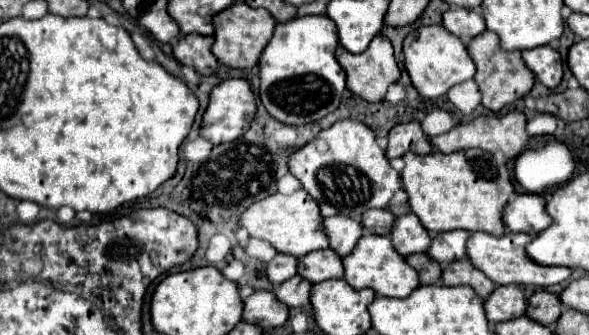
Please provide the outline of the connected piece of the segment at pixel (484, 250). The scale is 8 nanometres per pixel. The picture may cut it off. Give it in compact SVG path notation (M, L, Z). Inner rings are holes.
M472 233L468 239L468 257L474 267L478 267L486 277L490 277L496 285L534 285L534 287L550 287L556 283L562 283L572 275L572 269L568 267L546 267L534 263L528 253L526 245L532 241L532 235L528 233L506 233L502 237L492 237L490 233Z

